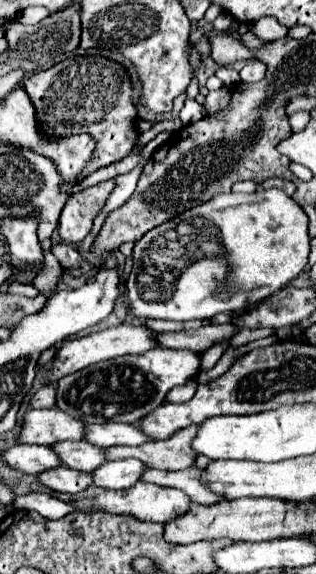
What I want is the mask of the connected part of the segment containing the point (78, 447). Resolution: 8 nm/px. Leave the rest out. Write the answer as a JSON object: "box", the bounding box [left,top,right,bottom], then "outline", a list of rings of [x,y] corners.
{"box":[50,441,106,473],"outline":[[[62,441],[62,443],[50,445],[50,449],[58,455],[58,459],[62,459],[66,467],[76,471],[92,473],[94,469],[106,463],[104,449],[94,447],[86,441]]]}

